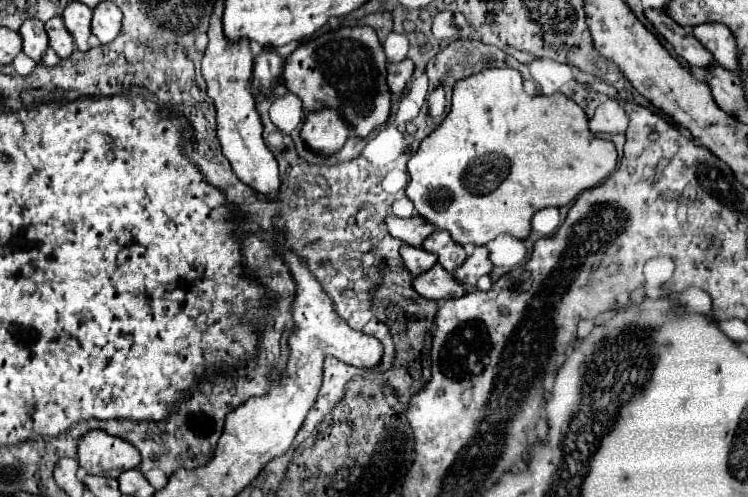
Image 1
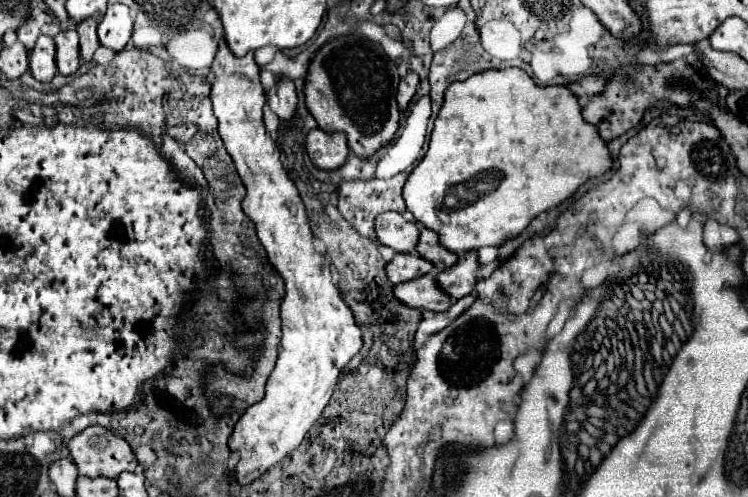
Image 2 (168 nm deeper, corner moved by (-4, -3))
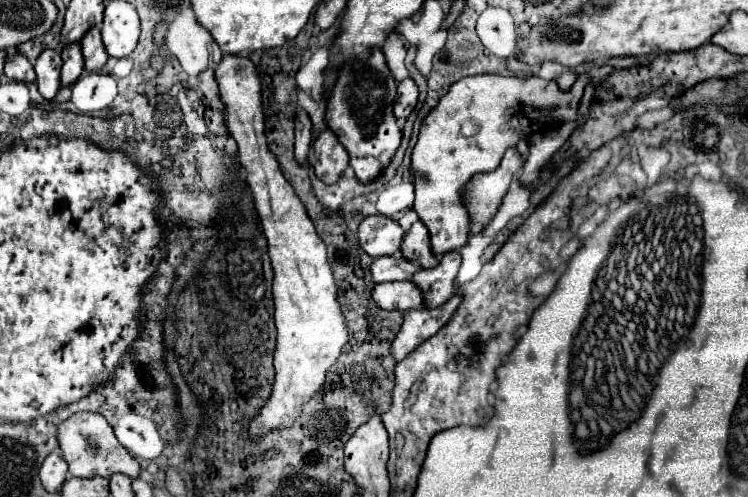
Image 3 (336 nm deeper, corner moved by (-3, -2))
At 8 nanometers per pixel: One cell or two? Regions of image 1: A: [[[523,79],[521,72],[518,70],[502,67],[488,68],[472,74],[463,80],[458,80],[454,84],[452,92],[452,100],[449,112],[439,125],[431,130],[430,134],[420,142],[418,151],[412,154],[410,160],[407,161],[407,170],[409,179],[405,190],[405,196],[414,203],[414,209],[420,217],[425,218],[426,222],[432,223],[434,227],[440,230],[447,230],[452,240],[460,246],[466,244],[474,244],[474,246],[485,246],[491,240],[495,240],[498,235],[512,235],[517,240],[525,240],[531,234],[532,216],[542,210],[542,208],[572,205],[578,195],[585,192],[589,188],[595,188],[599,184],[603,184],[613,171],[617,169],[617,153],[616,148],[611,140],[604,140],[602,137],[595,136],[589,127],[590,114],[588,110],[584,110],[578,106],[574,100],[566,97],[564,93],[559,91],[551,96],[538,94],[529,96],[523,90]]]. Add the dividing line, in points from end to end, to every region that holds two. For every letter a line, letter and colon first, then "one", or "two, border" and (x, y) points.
A: one

